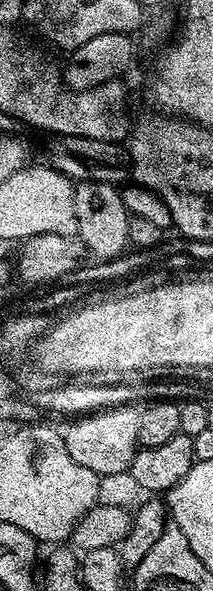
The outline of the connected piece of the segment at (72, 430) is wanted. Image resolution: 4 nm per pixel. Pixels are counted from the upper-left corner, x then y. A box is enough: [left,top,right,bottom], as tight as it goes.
[62,405,141,477]

